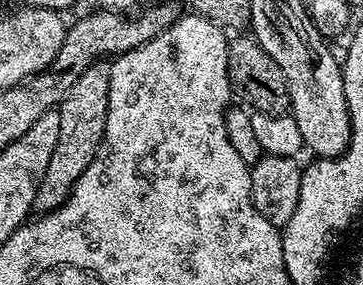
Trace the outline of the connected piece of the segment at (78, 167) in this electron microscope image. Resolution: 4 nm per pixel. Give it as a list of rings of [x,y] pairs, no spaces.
[[[106,60],[94,61],[94,63],[79,76],[77,83],[73,83],[69,95],[65,95],[65,99],[59,105],[57,112],[61,119],[61,131],[57,131],[57,147],[53,147],[53,159],[49,159],[49,167],[45,171],[45,179],[41,179],[41,187],[37,187],[34,207],[36,214],[52,213],[57,207],[64,205],[67,201],[67,197],[73,191],[77,179],[81,179],[81,175],[85,175],[85,167],[89,167],[89,163],[93,163],[93,159],[97,155],[97,151],[103,142],[105,119],[109,115],[110,74],[111,66]]]

